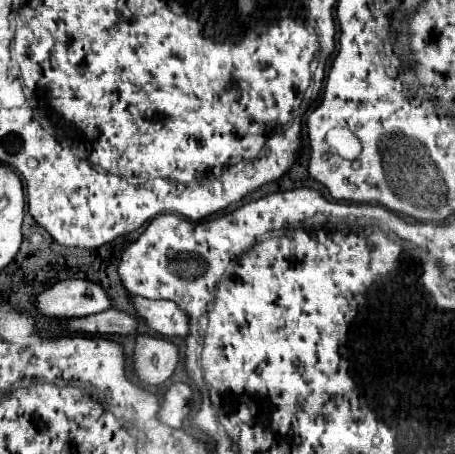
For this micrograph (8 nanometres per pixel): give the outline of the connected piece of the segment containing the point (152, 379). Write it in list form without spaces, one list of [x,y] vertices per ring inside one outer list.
[[[137,336],[133,352],[133,372],[139,382],[159,386],[175,372],[179,362],[177,346],[159,336]]]

